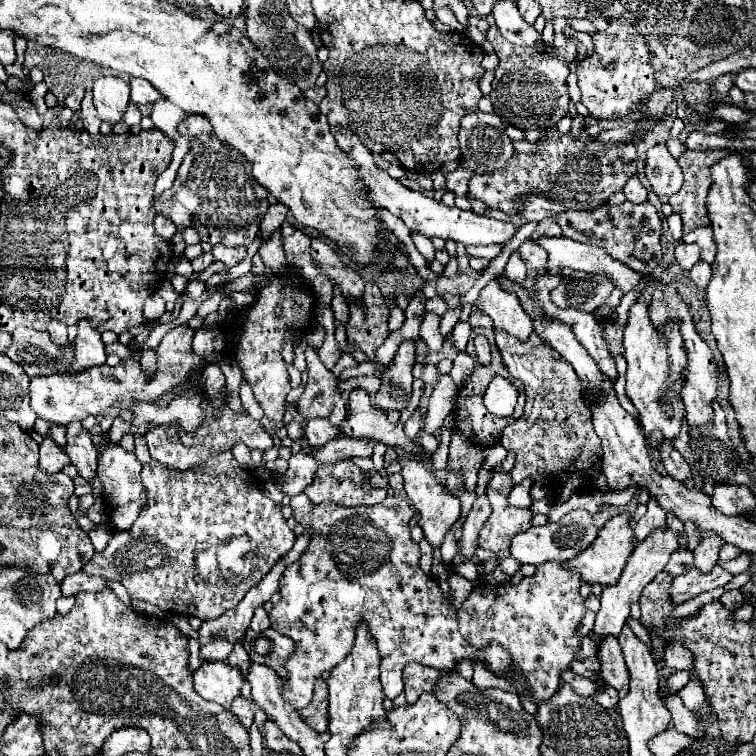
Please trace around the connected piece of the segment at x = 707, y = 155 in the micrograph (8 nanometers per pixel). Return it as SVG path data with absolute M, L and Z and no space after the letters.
M686 150L680 158L678 164L684 174L684 184L682 188L670 196L670 206L672 210L682 218L684 222L684 232L692 232L698 226L708 224L706 216L706 194L710 188L710 166L724 158L724 150Z

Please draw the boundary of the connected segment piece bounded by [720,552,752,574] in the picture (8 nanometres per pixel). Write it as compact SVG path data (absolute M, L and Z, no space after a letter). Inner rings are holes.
M742 552L738 558L734 558L734 560L730 560L730 562L720 562L728 572L732 572L732 574L740 574L740 572L744 572L744 570L748 570L748 566L752 564L752 556L748 554L748 552Z

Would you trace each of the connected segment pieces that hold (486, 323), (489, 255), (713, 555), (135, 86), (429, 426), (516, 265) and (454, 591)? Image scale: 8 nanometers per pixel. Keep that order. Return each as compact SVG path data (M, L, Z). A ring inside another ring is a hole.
M472 308L472 314L470 314L470 326L480 326L480 328L492 328L492 320L488 320L484 314L482 314L482 310L480 308Z
M497 244L488 246L470 245L467 246L466 249L468 250L470 256L472 257L486 258L488 260L493 260L501 253L502 246Z
M720 534L708 536L704 538L698 548L694 550L694 566L702 572L708 572L714 568L714 564L718 562L718 550L724 544L724 538Z
M130 78L130 88L132 88L132 102L134 104L154 104L158 100L162 100L160 92L146 82L144 78Z
M446 374L446 376L440 376L438 382L436 382L436 388L434 388L434 394L430 398L430 404L428 404L428 412L426 412L426 418L424 418L424 430L428 434L436 434L438 428L442 426L442 420L448 416L448 412L454 408L456 404L456 398L458 398L458 386L454 384L454 380Z
M514 252L512 256L510 256L510 262L506 264L506 270L504 270L504 276L510 280L510 282L520 282L520 284L524 284L524 280L526 280L526 272L528 272L528 268L526 268L526 264L520 260L520 256Z
M458 572L448 574L448 584L450 584L450 602L452 602L456 608L460 608L460 606L464 604L464 598L468 598L468 596L472 594L474 584L472 584L468 578L460 576Z

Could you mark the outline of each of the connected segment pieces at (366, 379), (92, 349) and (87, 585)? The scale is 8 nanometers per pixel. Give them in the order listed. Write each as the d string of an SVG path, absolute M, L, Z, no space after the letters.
M358 376L358 378L350 378L350 380L346 380L344 384L340 384L340 390L352 390L354 386L360 386L360 388L364 388L366 392L374 394L374 392L380 388L380 378L376 378L376 376Z
M88 320L78 322L78 336L74 344L76 344L76 358L72 362L70 372L80 372L86 368L102 366L106 362L106 352L104 352L100 334L92 328Z
M76 572L72 576L68 576L62 584L62 596L70 596L70 594L80 594L80 592L100 592L100 590L108 590L108 582L104 578L98 576L88 576L84 572Z

